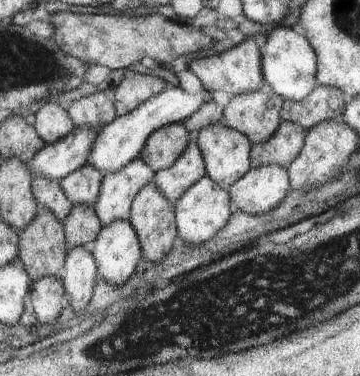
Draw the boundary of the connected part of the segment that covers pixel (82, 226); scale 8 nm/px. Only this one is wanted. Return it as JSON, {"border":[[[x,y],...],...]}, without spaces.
{"border":[[[87,203],[73,205],[71,213],[62,224],[66,240],[72,247],[79,245],[86,247],[88,243],[93,243],[102,228],[94,205],[87,205]]]}

